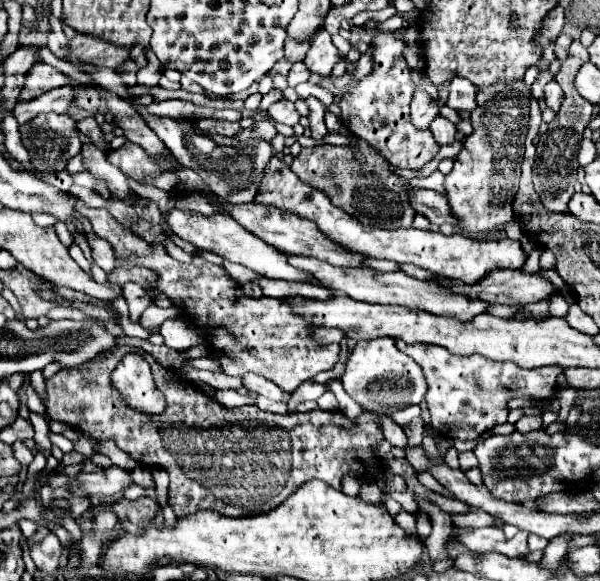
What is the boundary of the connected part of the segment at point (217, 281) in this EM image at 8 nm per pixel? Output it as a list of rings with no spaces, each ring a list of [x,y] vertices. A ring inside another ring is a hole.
[[[83,200],[75,202],[75,210],[89,216],[93,230],[97,236],[111,242],[115,256],[117,248],[131,248],[129,260],[135,264],[143,264],[159,274],[159,290],[167,294],[173,304],[183,310],[183,314],[197,318],[201,322],[201,328],[205,332],[217,332],[215,352],[223,356],[223,366],[227,366],[229,376],[239,376],[245,372],[255,372],[263,378],[269,378],[275,382],[281,390],[293,392],[297,386],[309,378],[313,378],[317,372],[333,370],[341,346],[321,346],[311,338],[313,326],[307,326],[301,318],[295,318],[291,314],[291,306],[283,300],[275,298],[247,298],[241,290],[241,286],[219,266],[209,264],[207,260],[195,258],[191,264],[181,264],[175,258],[171,258],[161,244],[149,244],[143,238],[139,238],[131,228],[121,226],[105,208],[89,208]],[[245,362],[245,372],[239,368]]]

